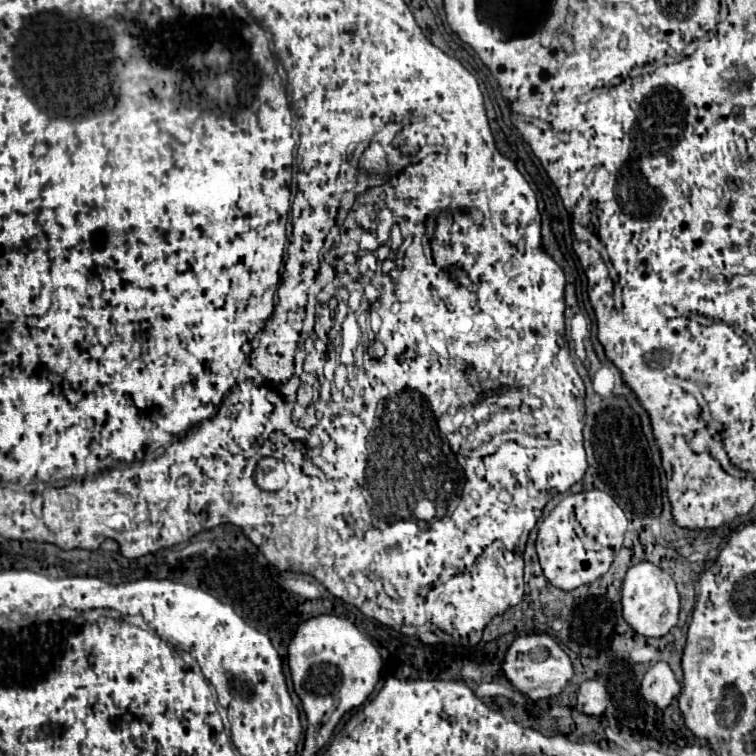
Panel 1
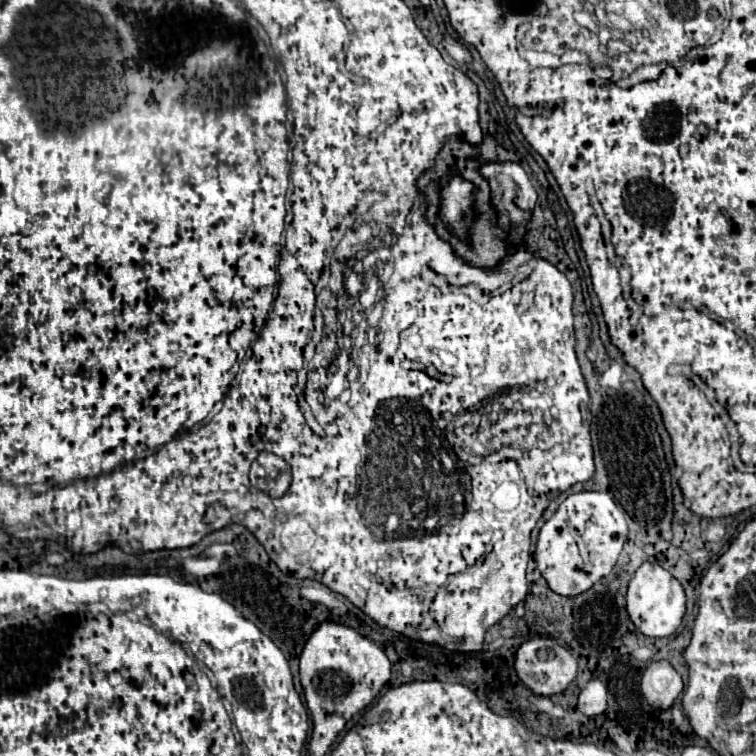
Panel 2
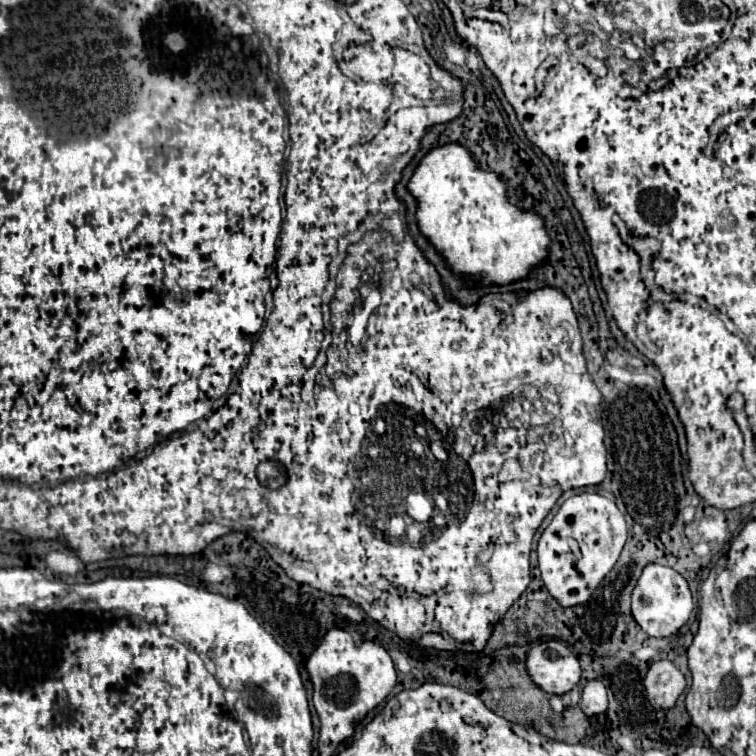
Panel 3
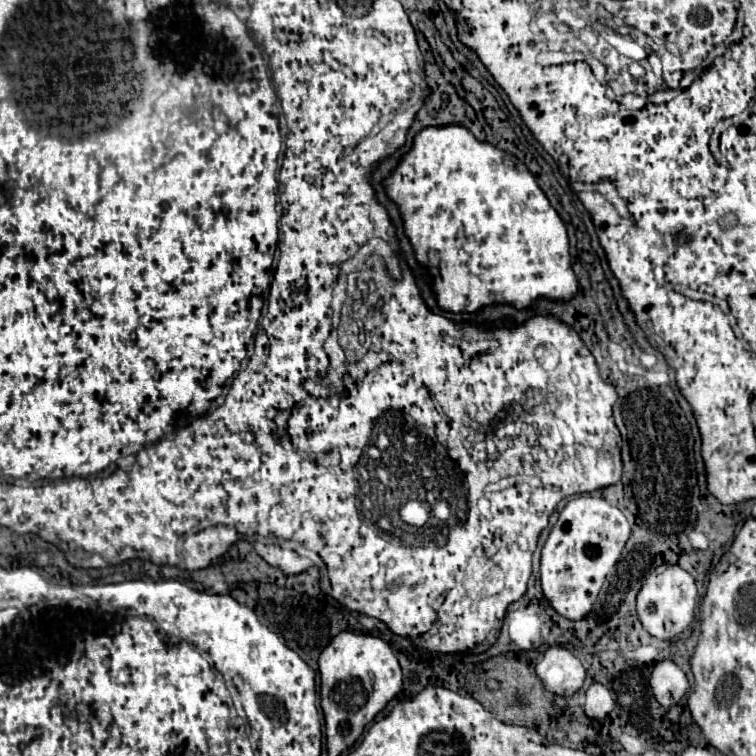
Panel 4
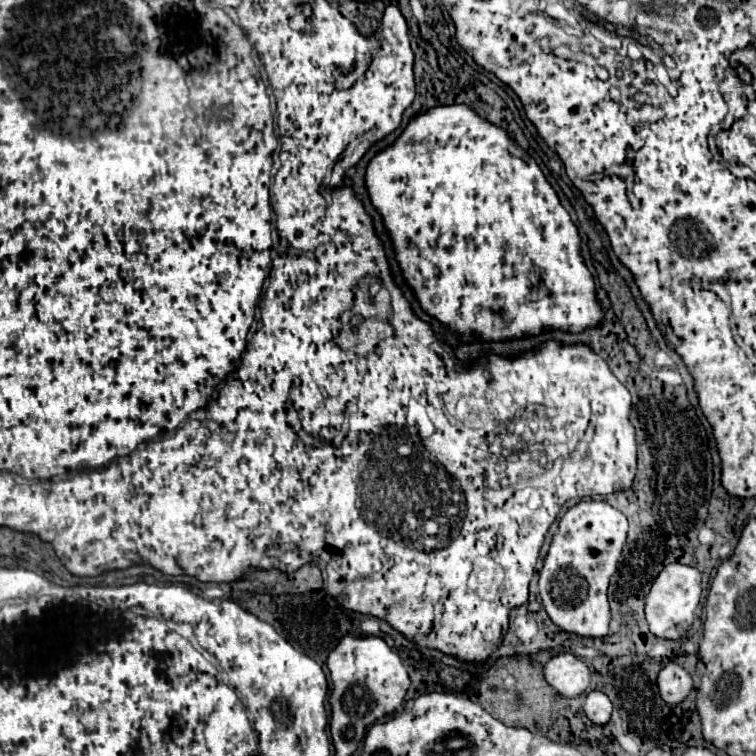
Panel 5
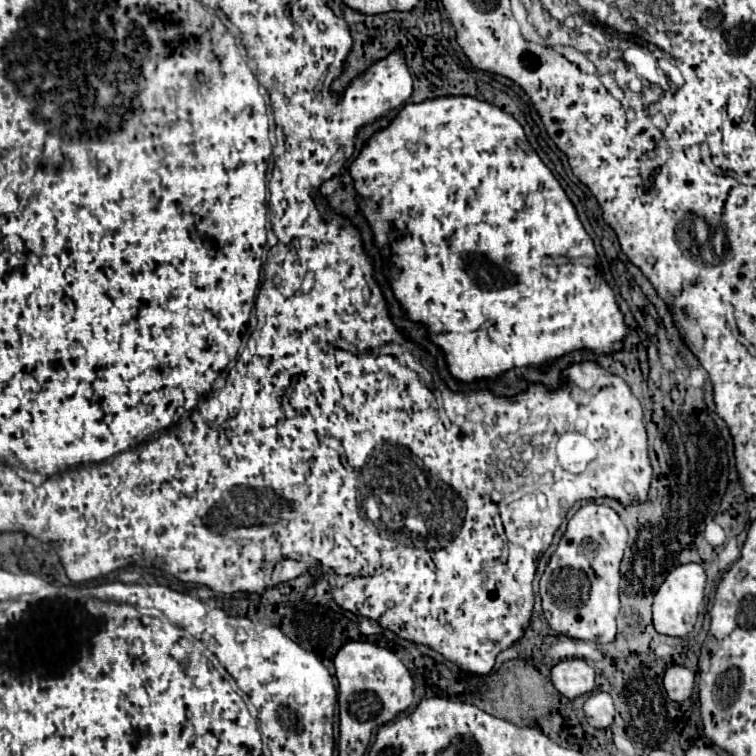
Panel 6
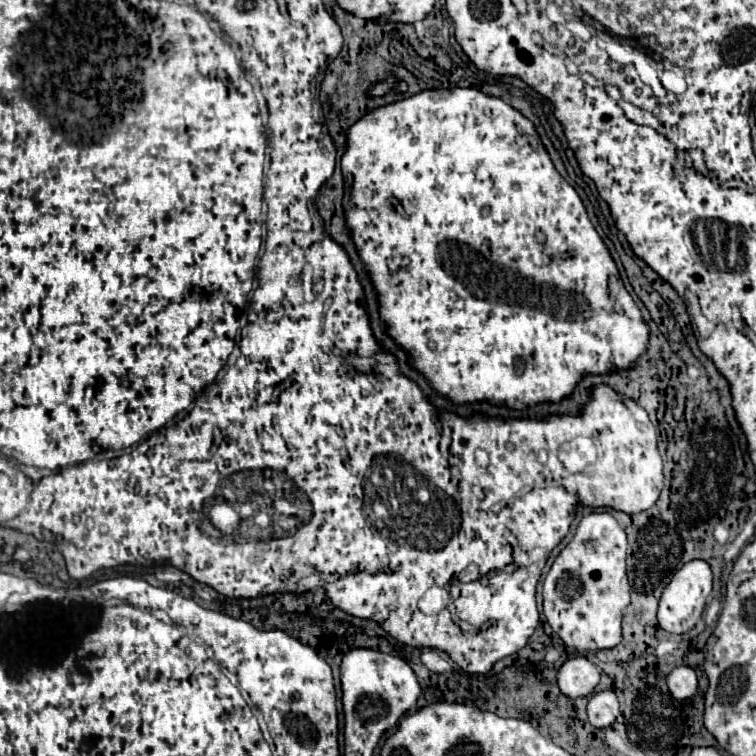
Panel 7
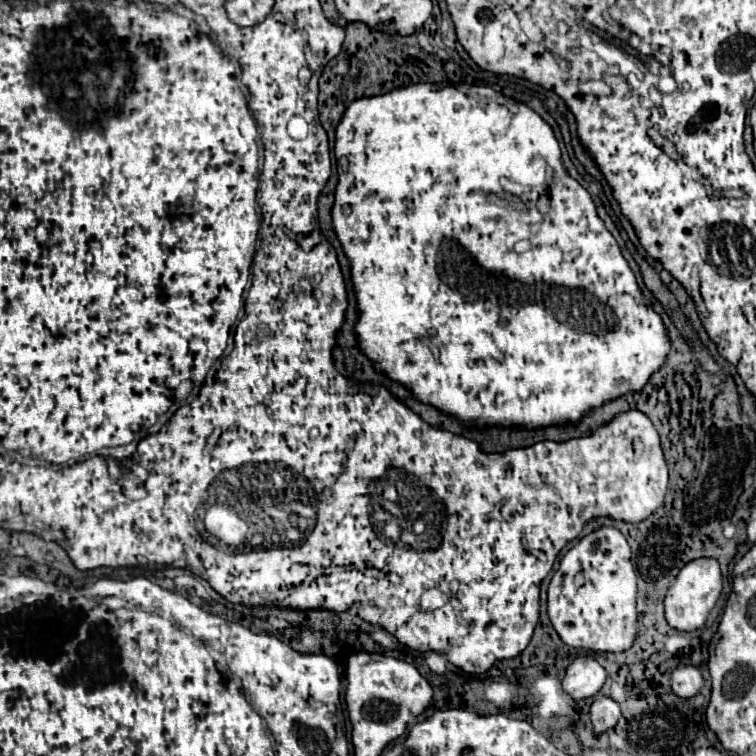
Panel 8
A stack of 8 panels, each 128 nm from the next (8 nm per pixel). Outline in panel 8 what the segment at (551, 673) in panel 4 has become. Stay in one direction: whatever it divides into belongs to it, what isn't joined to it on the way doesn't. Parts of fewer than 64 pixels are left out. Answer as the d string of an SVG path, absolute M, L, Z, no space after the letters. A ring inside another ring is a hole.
M578 656L566 670L564 690L574 700L592 698L606 682L606 670L592 656Z

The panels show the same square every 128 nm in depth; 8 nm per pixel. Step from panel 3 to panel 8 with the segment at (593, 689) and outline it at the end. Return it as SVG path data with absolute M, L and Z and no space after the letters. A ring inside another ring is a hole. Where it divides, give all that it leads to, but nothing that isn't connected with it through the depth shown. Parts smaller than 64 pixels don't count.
M598 694L598 696L594 696L590 716L592 716L594 732L604 734L612 726L616 726L618 718L620 718L620 706L612 698L608 698L604 694Z

